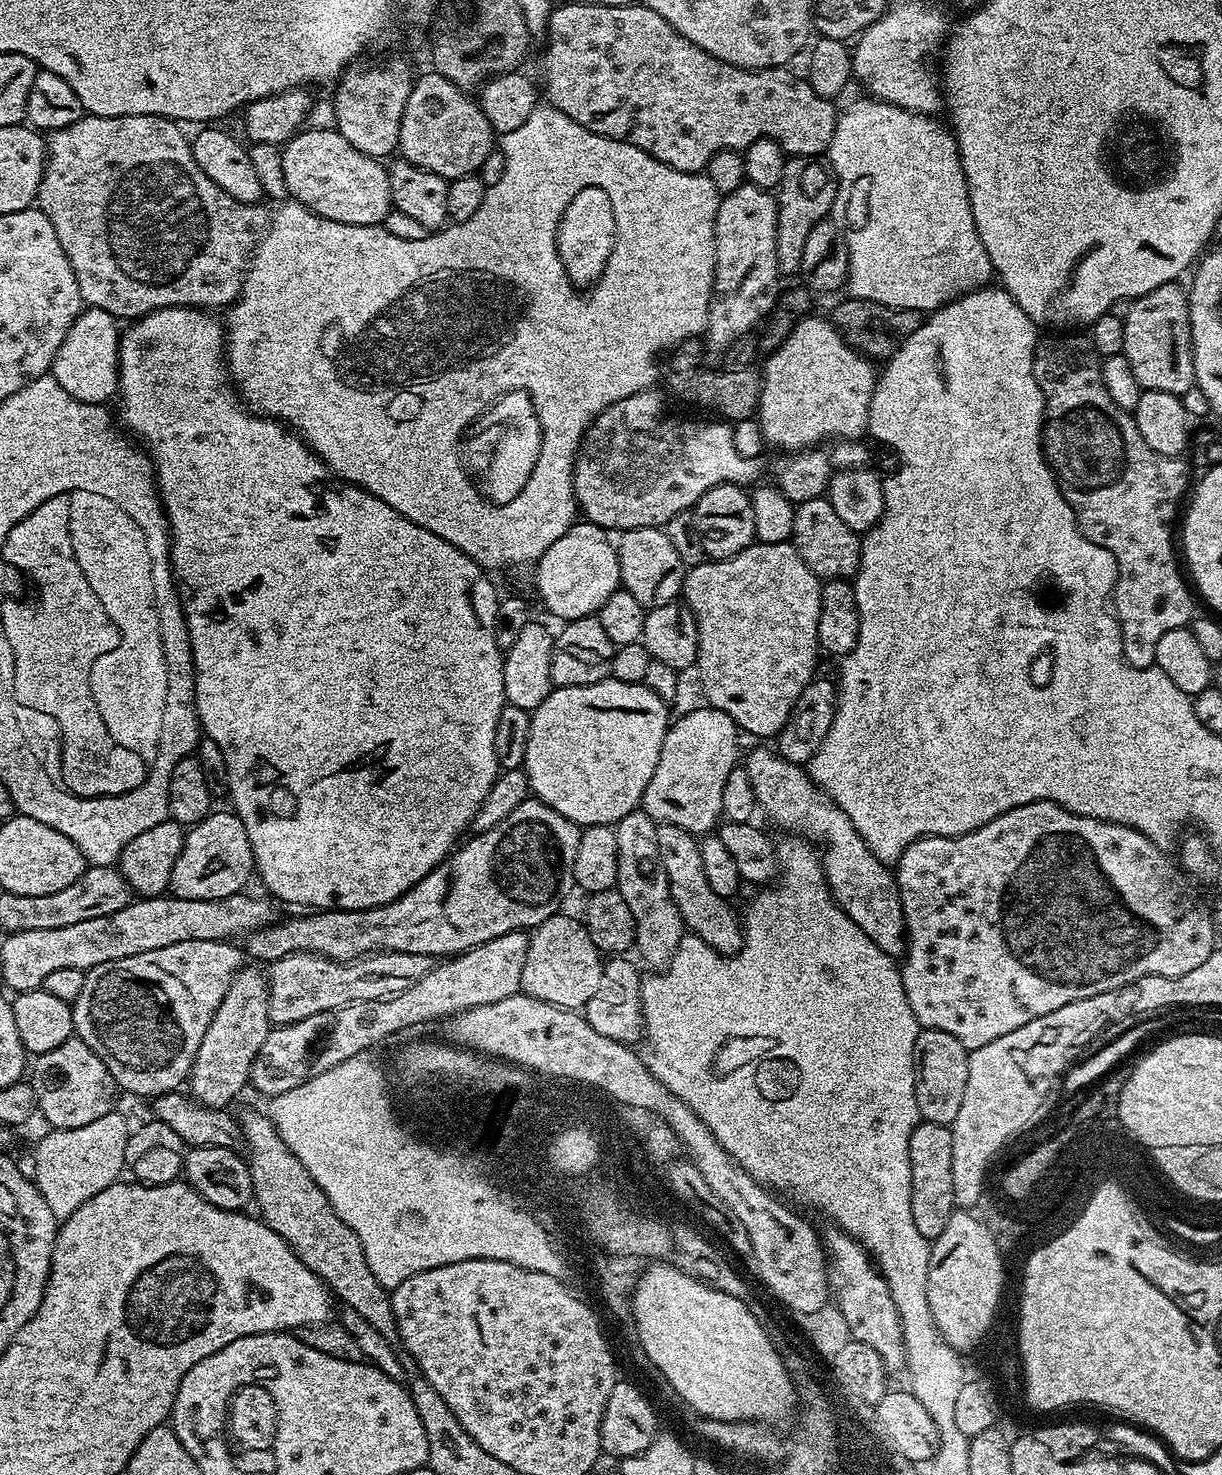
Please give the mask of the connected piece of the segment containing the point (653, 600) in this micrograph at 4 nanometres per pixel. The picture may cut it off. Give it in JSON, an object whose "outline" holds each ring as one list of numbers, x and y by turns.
{"outline":[[663,527,635,528,623,533,619,539,616,557,620,563,620,583,623,591,634,594,644,609,666,606,683,593,686,566,682,558,678,558]]}

